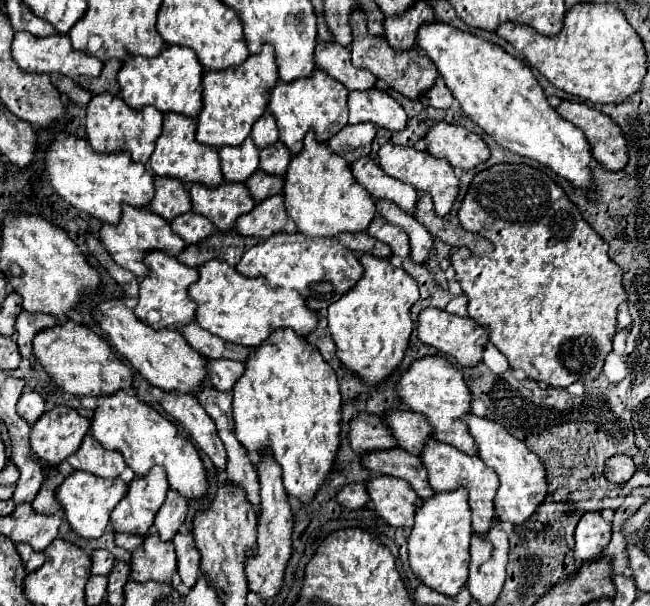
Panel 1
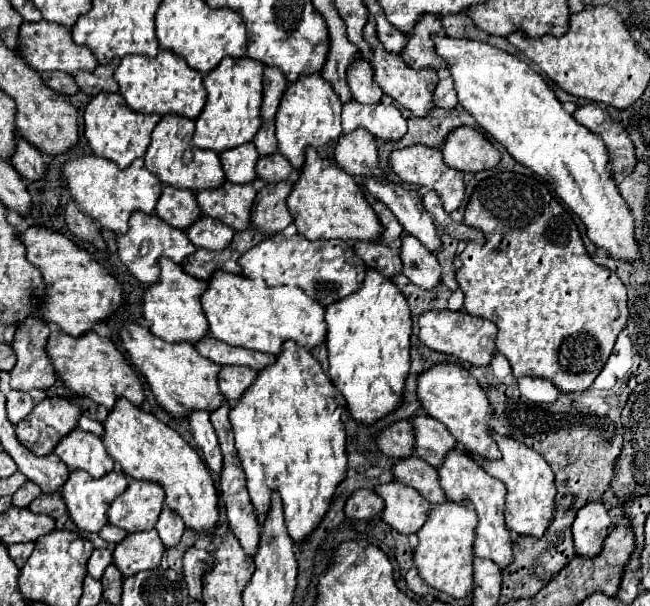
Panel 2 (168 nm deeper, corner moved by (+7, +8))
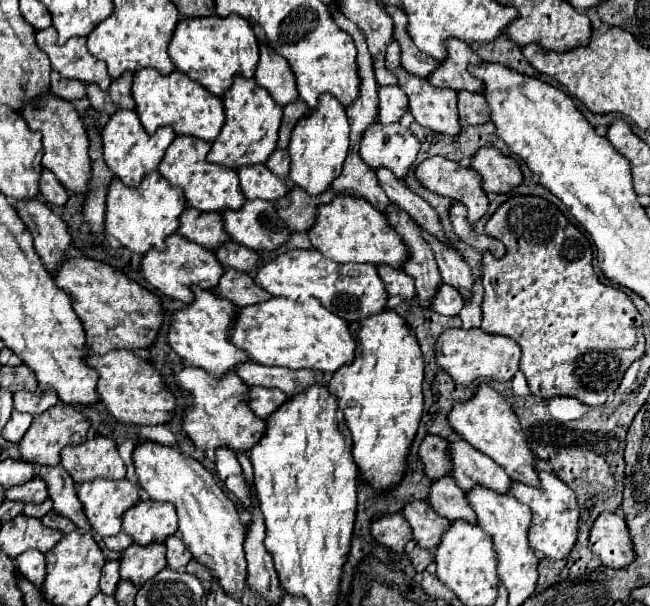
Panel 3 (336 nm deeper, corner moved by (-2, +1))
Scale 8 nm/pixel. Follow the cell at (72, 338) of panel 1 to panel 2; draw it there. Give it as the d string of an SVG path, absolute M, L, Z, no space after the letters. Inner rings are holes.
M55 332L47 340L47 348L55 372L63 378L65 386L75 394L87 396L93 402L105 406L107 410L113 410L119 398L127 398L135 406L141 406L145 402L145 390L137 370L129 366L123 352L117 350L117 346L109 338L101 338L95 332L89 332L81 338L71 338L63 332Z

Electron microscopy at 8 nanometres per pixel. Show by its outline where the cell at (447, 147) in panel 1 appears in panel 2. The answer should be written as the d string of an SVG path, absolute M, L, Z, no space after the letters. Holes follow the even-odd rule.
M465 126L447 136L441 152L445 162L461 172L491 170L501 160L497 148L481 132Z

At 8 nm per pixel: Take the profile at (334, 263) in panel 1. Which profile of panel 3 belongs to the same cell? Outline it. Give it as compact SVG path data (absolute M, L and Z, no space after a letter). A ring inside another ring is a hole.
M292 249L278 255L274 261L262 265L256 271L254 281L262 289L266 289L270 295L280 295L288 299L316 297L328 311L340 315L348 323L362 321L374 313L380 313L388 301L388 293L374 265L334 263L330 259L324 259L320 251L314 251L314 249Z

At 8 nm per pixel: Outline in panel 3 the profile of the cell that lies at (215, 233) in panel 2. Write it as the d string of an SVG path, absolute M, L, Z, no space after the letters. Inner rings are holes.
M232 239L222 243L216 251L214 251L216 259L224 265L224 267L234 267L238 271L246 271L252 273L254 269L258 269L258 253L250 251L248 247L242 247L240 243L234 243Z

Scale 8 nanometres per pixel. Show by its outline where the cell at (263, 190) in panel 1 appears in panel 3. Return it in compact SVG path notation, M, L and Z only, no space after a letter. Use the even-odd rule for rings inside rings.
M276 149L276 151L270 155L270 159L266 161L266 167L268 167L274 175L286 179L288 173L290 173L290 155L288 155L288 151L286 151L286 149Z

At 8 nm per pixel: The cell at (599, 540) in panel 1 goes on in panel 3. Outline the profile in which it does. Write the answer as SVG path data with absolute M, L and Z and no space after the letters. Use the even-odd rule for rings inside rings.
M600 513L590 531L590 551L594 551L602 565L622 569L634 559L632 541L626 523L616 513Z

